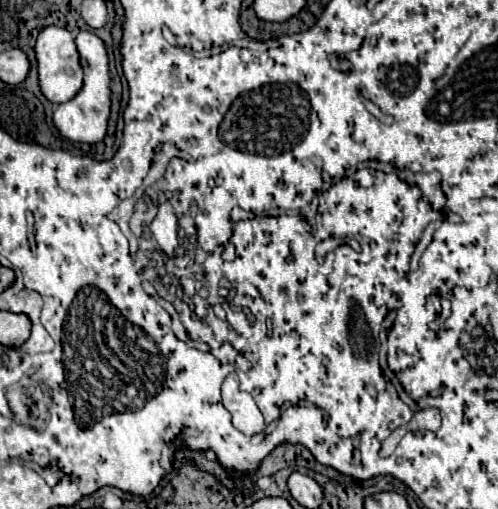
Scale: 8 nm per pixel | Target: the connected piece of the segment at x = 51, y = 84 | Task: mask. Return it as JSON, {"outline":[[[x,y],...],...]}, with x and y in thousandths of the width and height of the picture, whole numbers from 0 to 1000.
{"outline":[[[92,51],[80,59],[72,75],[68,102],[76,122],[76,161],[80,161],[84,185],[104,204],[137,200],[137,193],[149,193],[153,177],[161,177],[165,169],[165,130],[161,130],[161,114],[157,114],[157,98],[153,98],[145,67],[116,51]]]}

